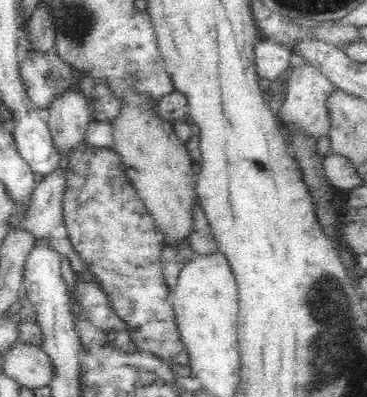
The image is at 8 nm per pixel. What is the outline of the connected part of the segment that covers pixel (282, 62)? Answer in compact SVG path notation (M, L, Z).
M270 39L255 44L254 56L258 78L273 81L288 68L291 52L287 46Z

